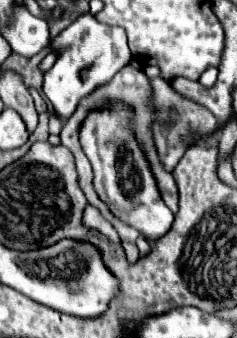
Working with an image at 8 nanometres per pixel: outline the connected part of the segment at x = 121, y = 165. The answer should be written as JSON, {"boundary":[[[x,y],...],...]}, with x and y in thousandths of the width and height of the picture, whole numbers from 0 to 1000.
{"boundary":[[[473,308],[380,337],[338,379],[338,420],[397,503],[397,562],[414,586],[489,645],[574,675],[633,722],[675,710],[717,680],[734,633],[684,598],[624,479],[540,379],[540,331],[515,314]]]}

